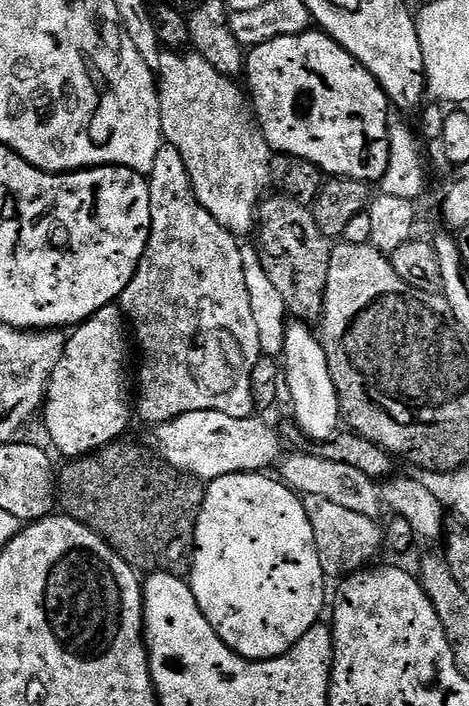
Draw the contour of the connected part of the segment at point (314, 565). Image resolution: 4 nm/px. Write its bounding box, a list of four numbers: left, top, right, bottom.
[194,472,328,660]

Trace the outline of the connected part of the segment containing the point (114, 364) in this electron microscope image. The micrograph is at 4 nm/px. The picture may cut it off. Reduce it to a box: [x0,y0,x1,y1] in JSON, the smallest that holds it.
[42,303,134,458]

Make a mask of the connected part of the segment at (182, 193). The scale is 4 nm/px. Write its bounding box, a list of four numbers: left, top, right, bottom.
[122,143,262,426]

